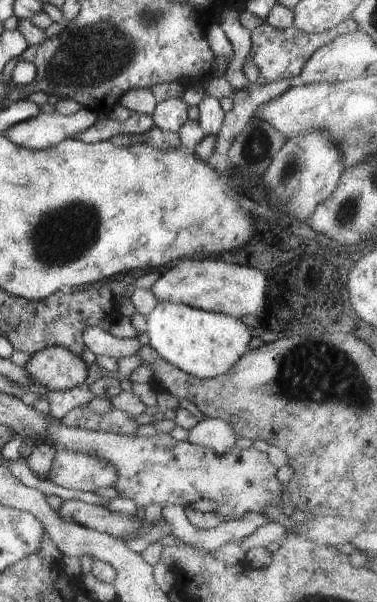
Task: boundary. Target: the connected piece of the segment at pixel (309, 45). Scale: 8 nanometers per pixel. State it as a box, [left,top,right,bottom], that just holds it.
[249,18,357,85]

